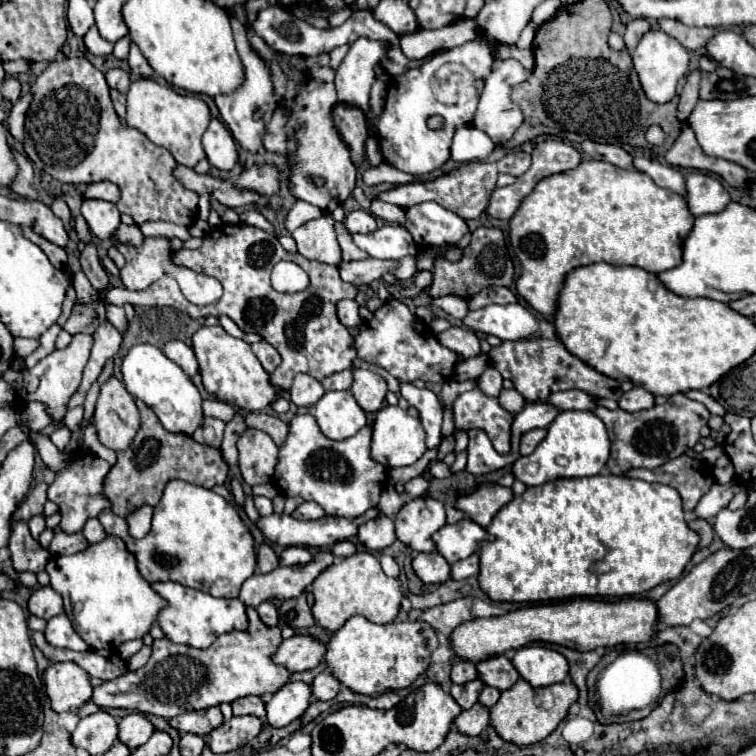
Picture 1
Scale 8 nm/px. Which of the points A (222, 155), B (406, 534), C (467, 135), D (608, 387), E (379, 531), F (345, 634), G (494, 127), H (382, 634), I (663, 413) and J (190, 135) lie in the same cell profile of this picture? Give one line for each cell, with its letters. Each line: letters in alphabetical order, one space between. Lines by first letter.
A
B
C
D
E
F H
G
I
J

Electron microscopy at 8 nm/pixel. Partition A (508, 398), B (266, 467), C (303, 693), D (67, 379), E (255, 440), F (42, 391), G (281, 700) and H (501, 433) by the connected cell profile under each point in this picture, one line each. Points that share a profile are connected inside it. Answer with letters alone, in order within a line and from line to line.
A
B E
C G
D F
H

